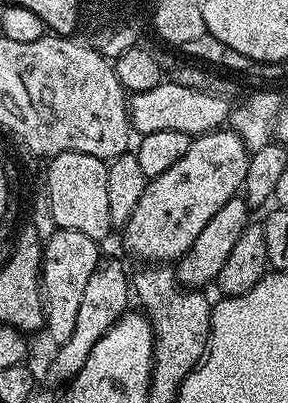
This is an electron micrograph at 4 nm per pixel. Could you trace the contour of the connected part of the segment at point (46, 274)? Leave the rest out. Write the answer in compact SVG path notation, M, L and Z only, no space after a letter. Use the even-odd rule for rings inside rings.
M54 229L51 232L50 239L48 235L42 249L42 298L46 309L44 331L50 334L54 345L61 345L72 337L80 300L88 276L92 269L96 269L100 252L99 244L92 237L84 237L84 233L76 233L72 229Z

